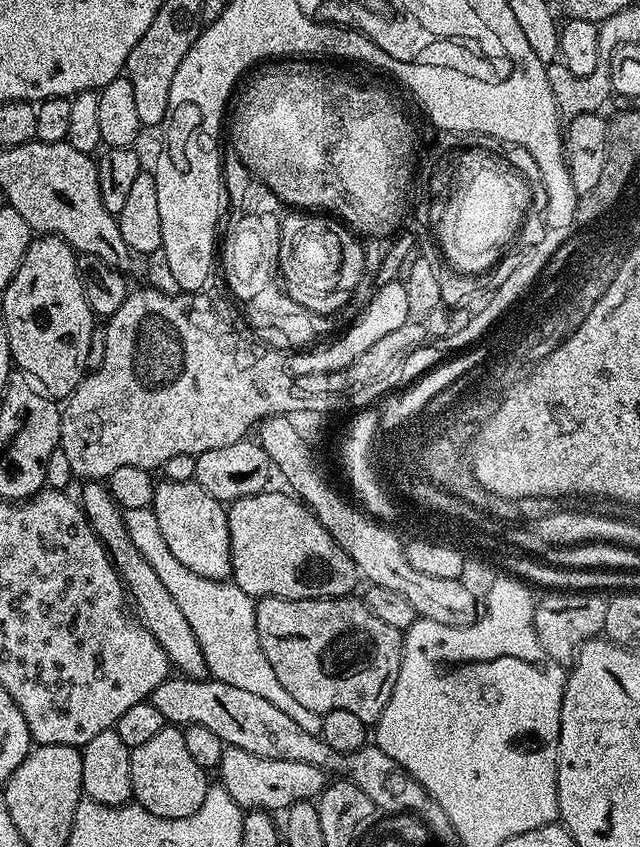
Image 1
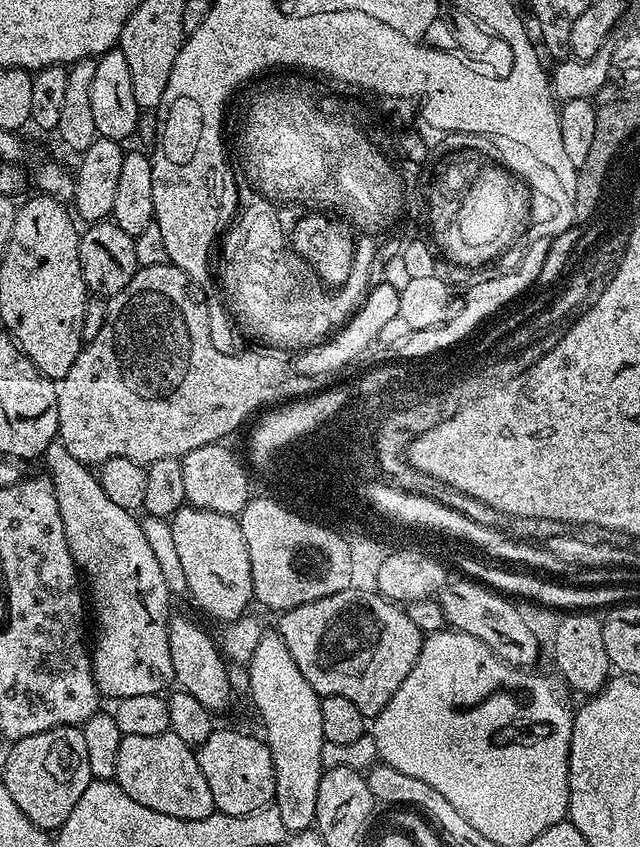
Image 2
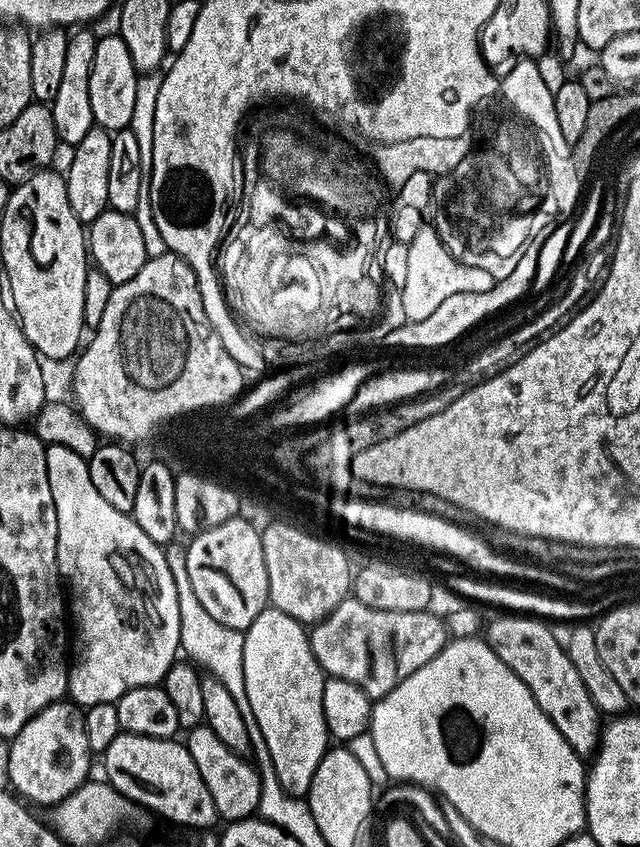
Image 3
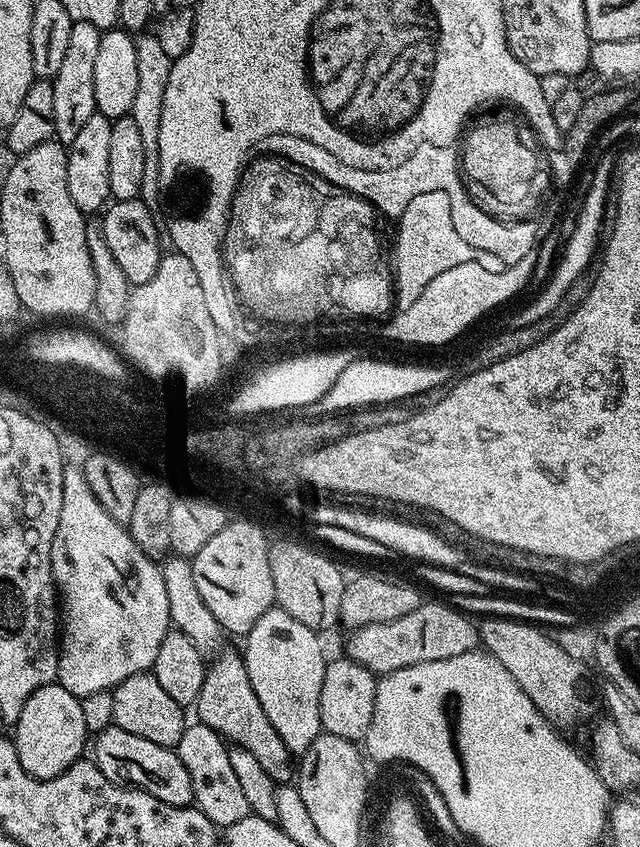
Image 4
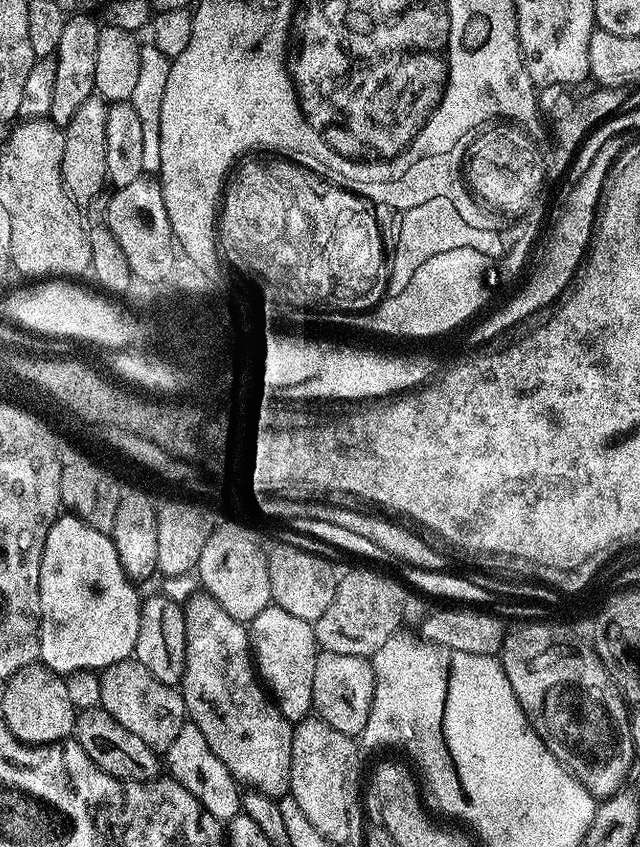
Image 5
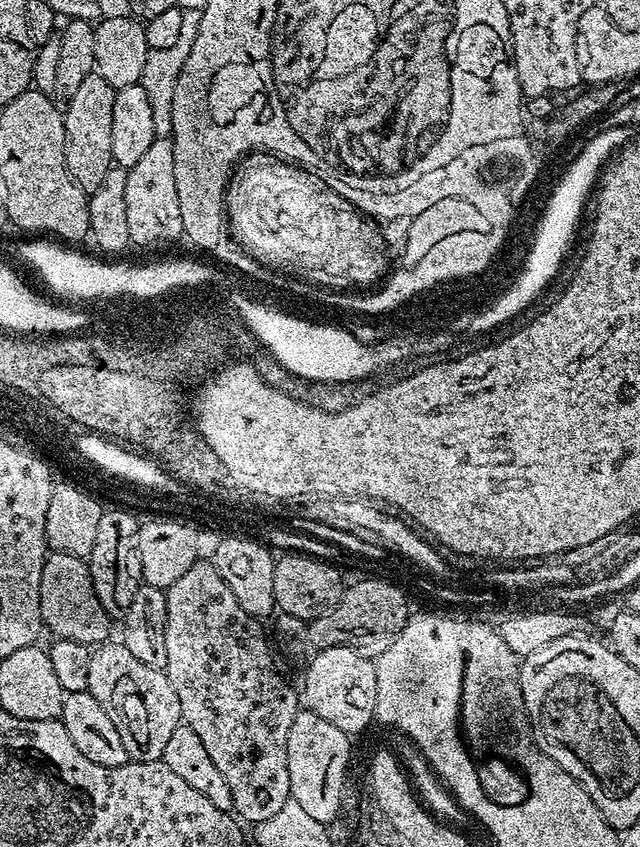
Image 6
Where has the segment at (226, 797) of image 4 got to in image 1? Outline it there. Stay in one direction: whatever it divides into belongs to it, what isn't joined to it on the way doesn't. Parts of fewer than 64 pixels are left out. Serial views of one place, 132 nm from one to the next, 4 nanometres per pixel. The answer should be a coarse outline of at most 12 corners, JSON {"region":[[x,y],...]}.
{"region":[[225,747],[219,787],[240,810],[315,801],[329,773]]}

